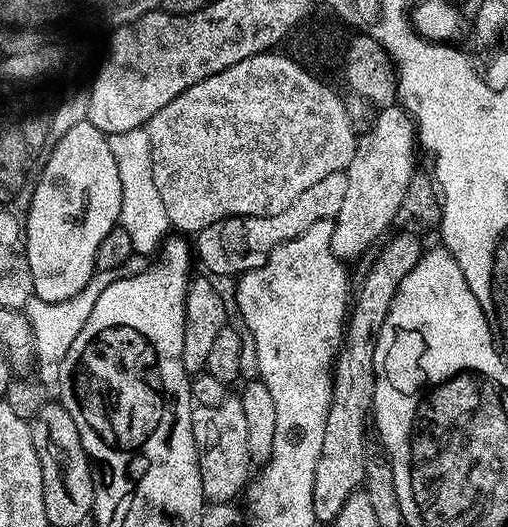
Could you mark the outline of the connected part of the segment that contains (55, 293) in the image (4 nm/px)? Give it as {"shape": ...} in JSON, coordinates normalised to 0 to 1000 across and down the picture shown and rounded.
{"shape":[[[161,228],[157,235],[144,239],[136,247],[136,254],[128,254],[128,262],[120,262],[120,269],[112,269],[104,292],[96,292],[96,307],[85,311],[85,326],[79,330],[73,353],[65,361],[65,376],[61,378],[57,406],[53,408],[53,488],[57,490],[57,512],[65,528],[67,567],[110,577],[112,573],[128,573],[136,565],[159,558],[159,550],[167,550],[167,543],[179,533],[179,526],[185,524],[191,514],[187,505],[191,467],[199,467],[199,459],[207,452],[207,444],[215,444],[215,436],[230,431],[236,406],[238,336],[230,330],[230,306],[222,302],[217,264],[209,250],[191,247],[191,239],[183,239],[177,228]]]}

